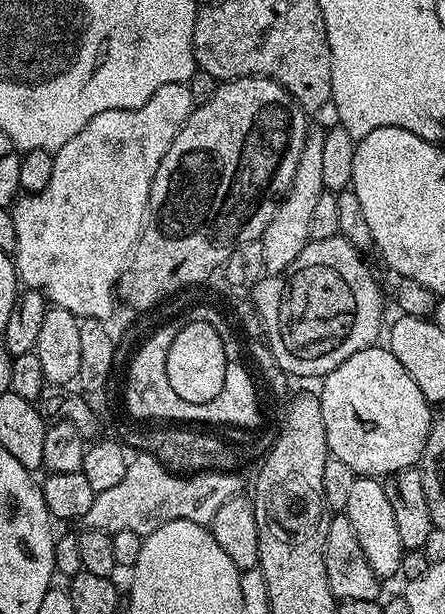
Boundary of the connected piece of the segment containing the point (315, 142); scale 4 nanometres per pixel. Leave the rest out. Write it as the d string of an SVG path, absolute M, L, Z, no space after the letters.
M311 130L304 141L304 153L300 153L300 165L296 165L296 177L292 177L292 185L286 192L283 200L279 203L272 221L264 229L260 242L264 245L264 265L267 272L273 273L282 271L306 248L307 243L311 242L308 233L311 214L313 213L316 201L320 193L324 190L322 150L324 150L324 137L326 131Z

